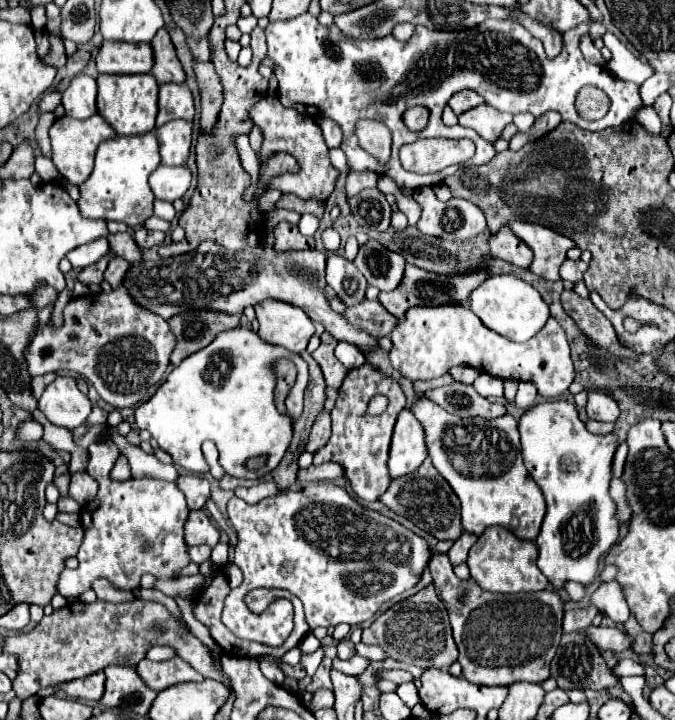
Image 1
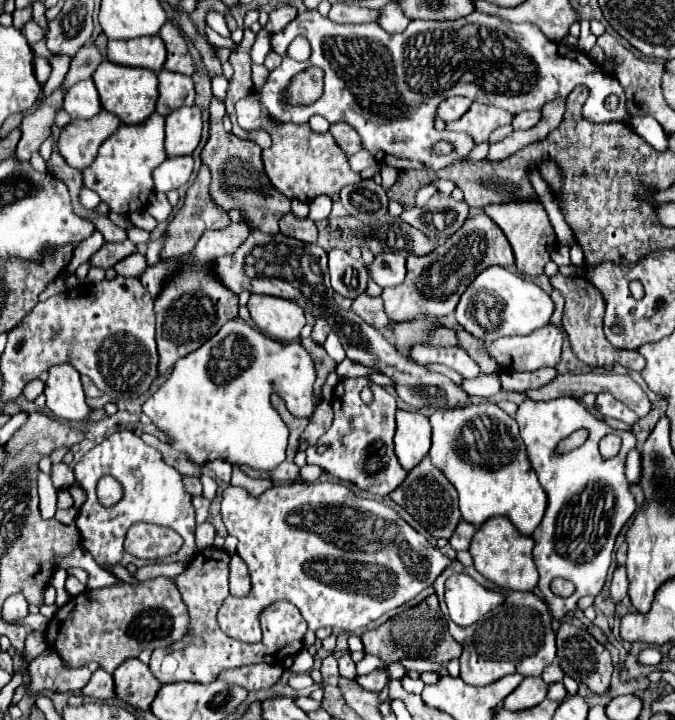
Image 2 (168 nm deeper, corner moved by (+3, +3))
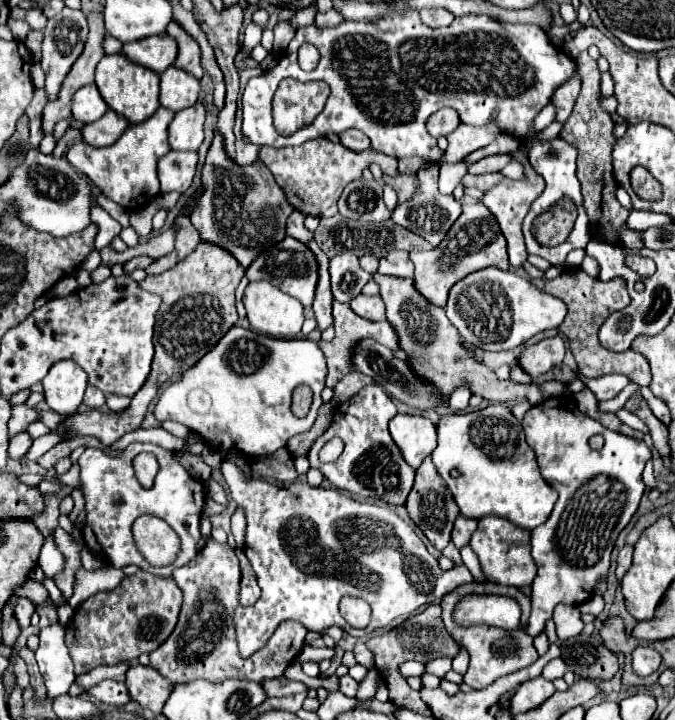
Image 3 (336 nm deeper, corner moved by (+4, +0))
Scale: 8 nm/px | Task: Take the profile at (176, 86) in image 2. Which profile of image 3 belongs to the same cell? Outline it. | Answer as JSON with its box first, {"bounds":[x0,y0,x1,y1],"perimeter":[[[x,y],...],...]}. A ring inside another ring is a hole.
{"bounds":[160,66,200,112],"perimeter":[[[170,66],[160,74],[160,104],[172,112],[184,110],[196,104],[200,94],[200,82],[192,74]]]}

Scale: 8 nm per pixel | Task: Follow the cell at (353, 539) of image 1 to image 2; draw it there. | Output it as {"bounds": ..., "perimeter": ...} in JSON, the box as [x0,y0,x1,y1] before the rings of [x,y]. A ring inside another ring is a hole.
{"bounds":[217,481,449,643],"perimeter":[[[317,481],[273,485],[261,497],[251,497],[241,487],[227,487],[223,491],[221,515],[229,535],[235,535],[239,539],[237,555],[249,567],[251,591],[245,597],[229,595],[217,613],[217,621],[223,633],[245,643],[261,641],[257,613],[265,605],[279,599],[295,603],[303,619],[309,623],[311,631],[317,631],[321,627],[337,627],[341,631],[355,633],[371,621],[379,619],[389,609],[407,603],[425,587],[433,585],[441,569],[449,565],[449,557],[433,547],[409,523],[405,523],[391,507],[373,499],[357,497],[343,483]]]}

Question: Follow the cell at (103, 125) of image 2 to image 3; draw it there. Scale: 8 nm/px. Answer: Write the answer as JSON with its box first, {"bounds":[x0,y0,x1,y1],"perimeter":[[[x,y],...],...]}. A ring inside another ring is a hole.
{"bounds":[82,110,130,148],"perimeter":[[[106,110],[106,114],[100,120],[86,124],[82,128],[82,138],[84,138],[84,142],[88,142],[90,146],[96,146],[96,148],[112,146],[124,134],[124,130],[128,126],[130,126],[130,122],[124,116],[116,114],[114,110]]]}

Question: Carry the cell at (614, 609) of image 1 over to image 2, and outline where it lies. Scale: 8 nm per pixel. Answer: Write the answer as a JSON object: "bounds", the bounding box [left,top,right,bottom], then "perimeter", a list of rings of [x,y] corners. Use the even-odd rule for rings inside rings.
{"bounds":[609,567,627,603],"perimeter":[[[625,567],[615,569],[613,579],[611,579],[611,587],[609,587],[609,595],[611,595],[613,603],[621,603],[621,599],[627,595],[627,575],[625,575]]]}

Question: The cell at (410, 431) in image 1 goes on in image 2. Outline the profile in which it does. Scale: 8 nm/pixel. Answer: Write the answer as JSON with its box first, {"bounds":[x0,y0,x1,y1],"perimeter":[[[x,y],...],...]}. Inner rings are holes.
{"bounds":[395,411,431,469],"perimeter":[[[397,411],[395,455],[403,469],[413,469],[431,447],[429,419],[417,411]]]}

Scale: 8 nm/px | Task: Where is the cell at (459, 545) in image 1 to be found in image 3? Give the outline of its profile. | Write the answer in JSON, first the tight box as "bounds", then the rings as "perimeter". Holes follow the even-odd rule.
{"bounds":[452,514,476,548],"perimeter":[[[460,514],[460,516],[456,518],[454,530],[452,530],[452,542],[456,544],[456,548],[462,548],[464,544],[468,544],[474,530],[476,530],[476,520],[464,518],[464,516]]]}

